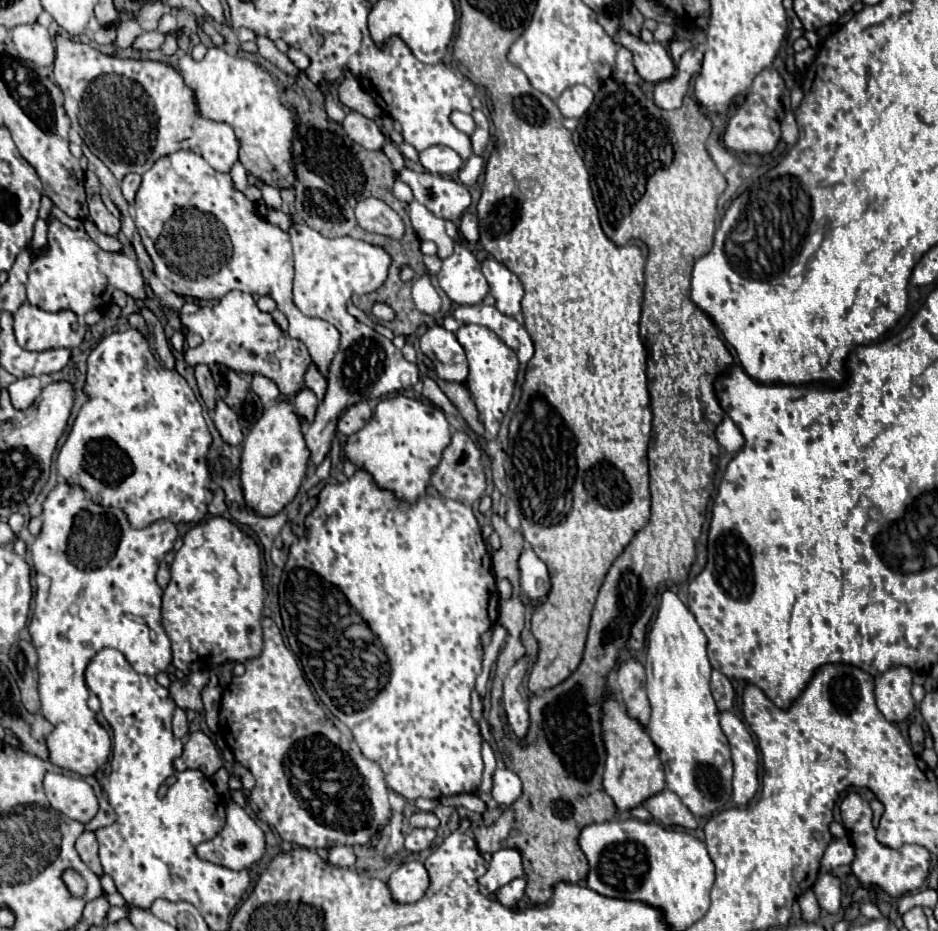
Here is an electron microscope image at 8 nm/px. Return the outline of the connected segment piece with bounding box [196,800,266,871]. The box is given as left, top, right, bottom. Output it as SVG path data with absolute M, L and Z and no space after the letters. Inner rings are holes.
M230 800L226 805L226 823L224 829L212 839L212 841L204 841L196 847L198 857L212 861L216 865L224 865L228 869L234 871L242 871L242 869L250 869L254 863L258 863L264 853L266 853L266 837L264 831L256 825L256 821L235 802Z

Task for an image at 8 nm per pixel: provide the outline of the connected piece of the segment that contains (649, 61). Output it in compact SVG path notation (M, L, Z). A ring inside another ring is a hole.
M620 31L614 37L614 41L620 43L620 45L626 45L632 51L636 71L644 81L658 83L658 81L664 81L664 79L672 77L674 61L670 57L668 49L662 43L658 43L658 41L644 43L642 39L632 37L632 35L624 37L624 31Z

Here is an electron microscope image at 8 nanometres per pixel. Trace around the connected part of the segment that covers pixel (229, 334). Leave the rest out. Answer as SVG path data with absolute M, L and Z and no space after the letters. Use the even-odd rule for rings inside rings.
M232 291L224 295L214 307L200 307L194 315L180 315L182 325L198 333L204 341L196 349L188 349L184 359L190 365L228 365L248 377L262 375L276 383L284 397L296 395L304 387L304 373L310 367L310 353L302 341L288 337L270 313L262 313L252 295Z

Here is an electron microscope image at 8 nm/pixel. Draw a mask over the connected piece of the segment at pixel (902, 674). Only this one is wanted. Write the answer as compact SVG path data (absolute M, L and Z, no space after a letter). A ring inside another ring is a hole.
M894 667L876 677L876 705L890 723L904 721L914 711L910 687L912 671L908 667Z

